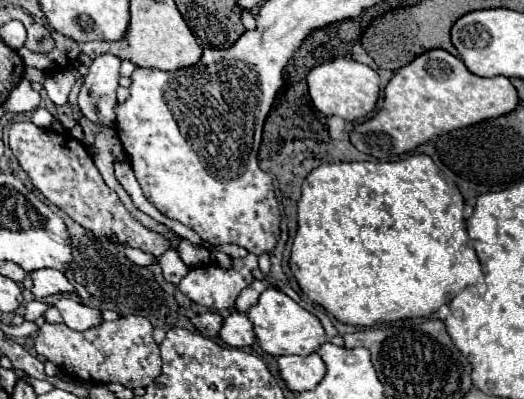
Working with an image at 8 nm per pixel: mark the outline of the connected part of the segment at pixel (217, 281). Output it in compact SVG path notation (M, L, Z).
M248 253L244 259L234 259L230 269L218 267L218 265L206 265L206 267L190 267L188 275L180 281L178 289L190 297L194 303L204 305L208 309L214 311L226 311L226 309L234 309L236 307L236 299L240 295L242 289L246 289L254 277L252 277L252 269L258 267L258 257Z

